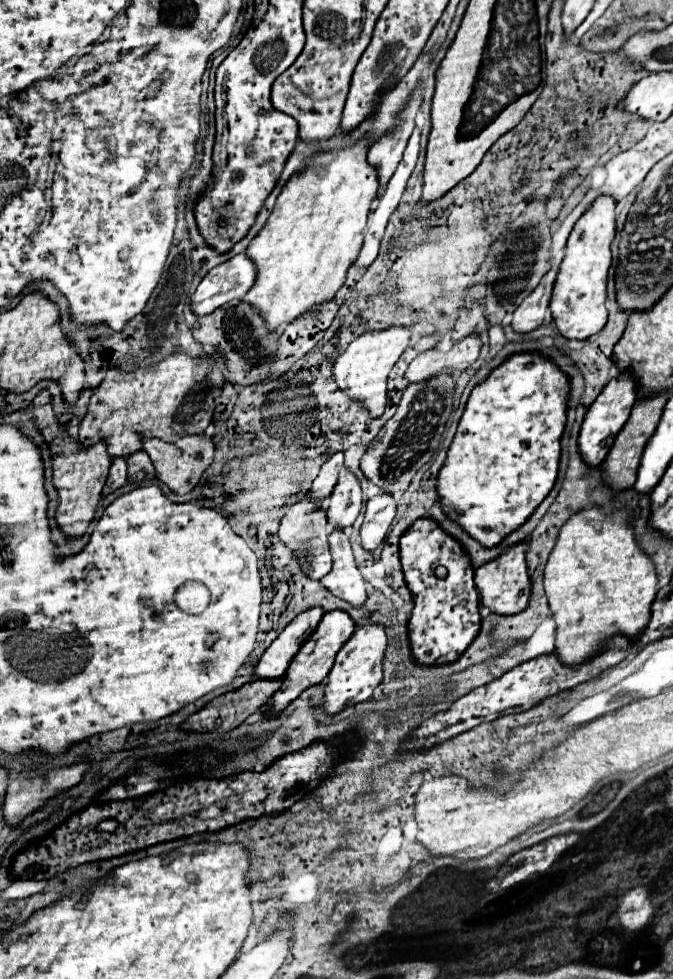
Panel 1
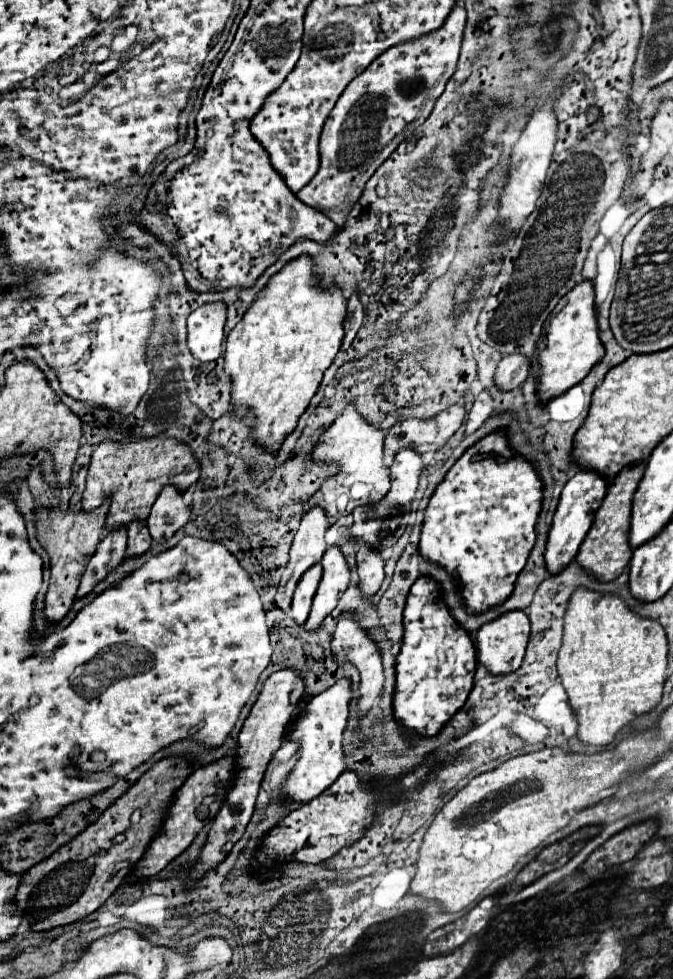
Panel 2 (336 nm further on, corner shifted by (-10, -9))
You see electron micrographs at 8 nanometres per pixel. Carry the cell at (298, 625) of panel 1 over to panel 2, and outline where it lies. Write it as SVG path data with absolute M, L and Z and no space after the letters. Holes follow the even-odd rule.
M294 670L274 672L264 682L262 692L240 730L240 738L238 738L240 742L238 742L238 752L236 752L236 760L238 760L236 778L234 778L234 784L224 800L224 806L220 808L218 816L212 822L212 828L208 832L208 842L200 854L198 864L192 870L194 878L200 878L206 870L220 864L226 858L226 854L232 850L234 842L238 842L242 838L246 824L250 822L250 816L254 812L254 802L256 802L258 786L264 776L266 764L270 762L272 754L278 750L278 746L284 738L286 726L288 726L286 722L290 722L292 716L296 714L296 704L300 698L302 698L302 678L298 678L298 674L294 674Z

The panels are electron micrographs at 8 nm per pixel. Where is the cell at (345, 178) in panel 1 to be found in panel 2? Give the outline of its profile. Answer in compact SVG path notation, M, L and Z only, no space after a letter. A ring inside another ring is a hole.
M302 254L302 258L286 262L286 266L274 274L262 292L256 296L252 306L246 310L242 320L232 328L226 338L224 350L224 370L232 378L232 404L236 414L244 414L248 408L256 414L254 440L268 450L278 450L280 442L296 428L300 414L310 404L316 394L324 370L332 364L334 356L340 350L344 338L344 320L346 320L348 300L338 286L322 288L314 286L314 262Z

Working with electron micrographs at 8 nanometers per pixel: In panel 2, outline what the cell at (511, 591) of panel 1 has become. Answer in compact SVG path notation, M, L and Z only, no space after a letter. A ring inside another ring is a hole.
M510 610L494 618L492 622L486 622L476 632L476 648L478 648L478 662L486 666L492 674L508 674L518 670L524 658L524 650L528 644L530 634L530 620L524 614L524 610Z

